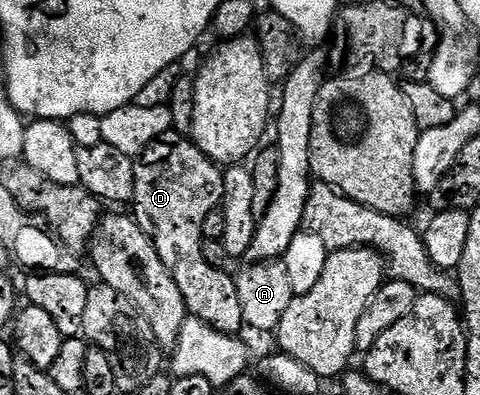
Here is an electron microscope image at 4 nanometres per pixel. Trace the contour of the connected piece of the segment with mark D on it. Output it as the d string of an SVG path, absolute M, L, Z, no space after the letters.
M169 133L154 141L135 160L134 218L150 237L162 265L174 277L182 301L193 319L201 319L216 331L239 336L246 324L242 317L242 301L238 301L235 278L227 270L210 265L202 257L204 222L224 202L224 171L189 136Z

